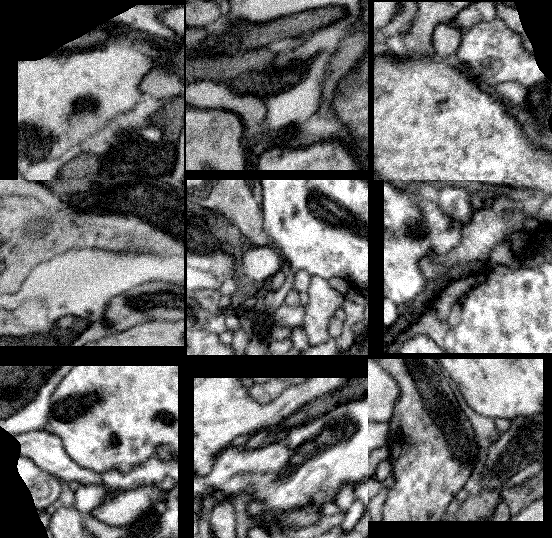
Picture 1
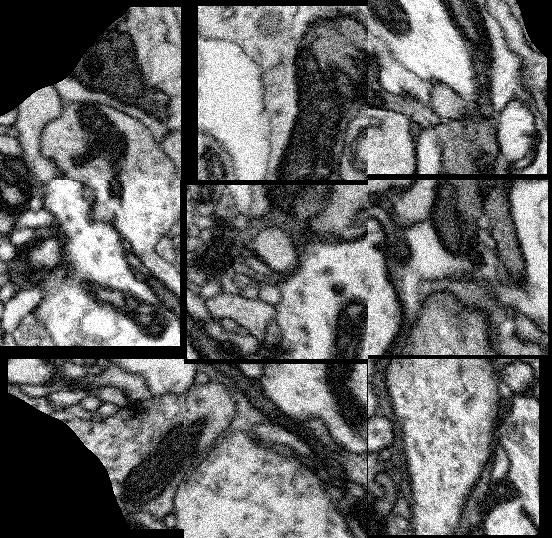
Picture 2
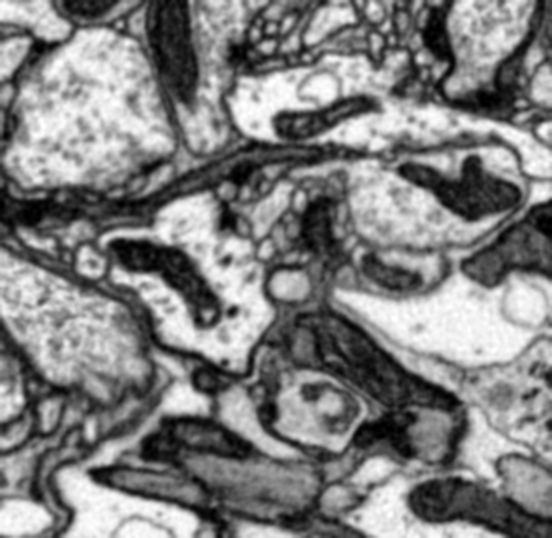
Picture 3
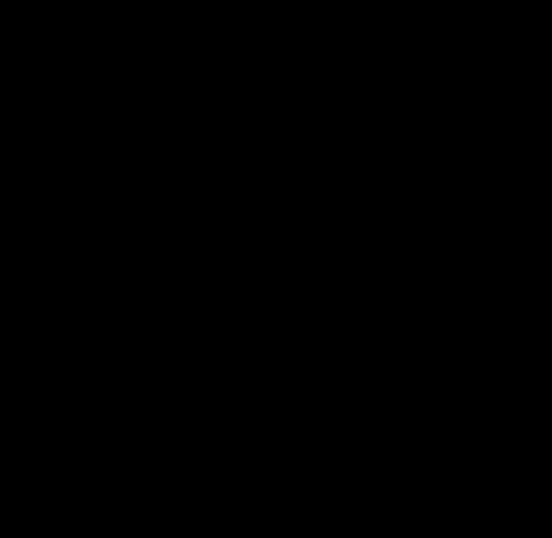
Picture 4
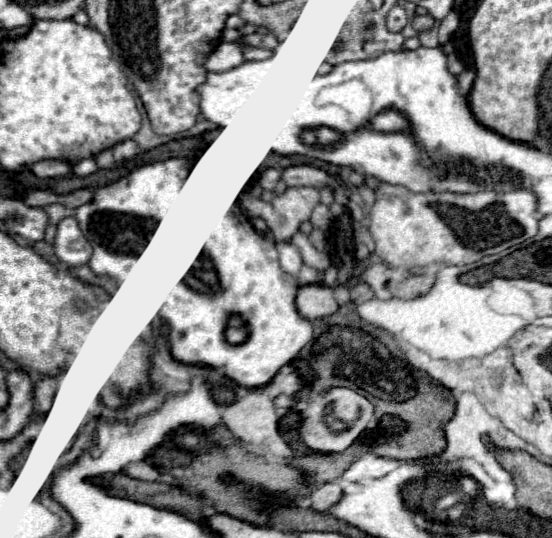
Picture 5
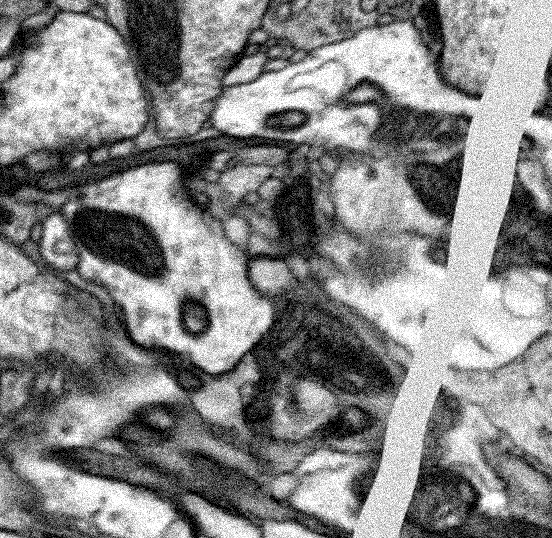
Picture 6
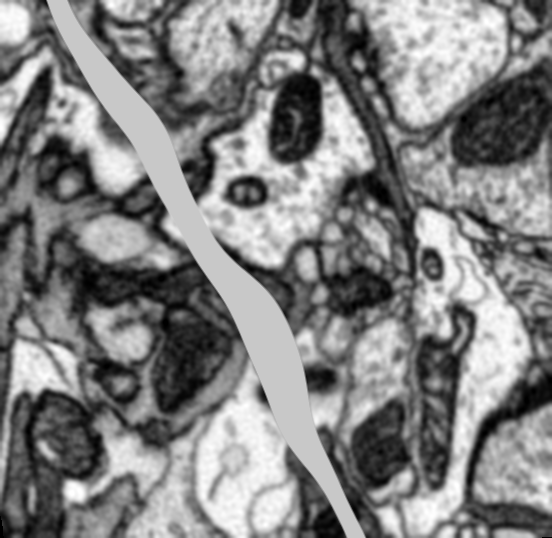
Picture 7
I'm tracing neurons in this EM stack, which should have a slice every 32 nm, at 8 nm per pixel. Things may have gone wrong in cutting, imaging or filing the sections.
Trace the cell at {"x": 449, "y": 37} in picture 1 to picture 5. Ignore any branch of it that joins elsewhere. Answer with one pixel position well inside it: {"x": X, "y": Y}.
{"x": 44, "y": 398}

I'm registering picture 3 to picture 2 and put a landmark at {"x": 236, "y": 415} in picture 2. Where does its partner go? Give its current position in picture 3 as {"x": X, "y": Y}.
{"x": 189, "y": 153}

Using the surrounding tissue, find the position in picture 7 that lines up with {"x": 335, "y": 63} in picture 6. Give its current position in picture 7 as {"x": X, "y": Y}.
{"x": 483, "y": 290}

